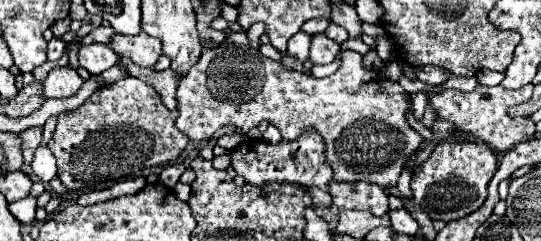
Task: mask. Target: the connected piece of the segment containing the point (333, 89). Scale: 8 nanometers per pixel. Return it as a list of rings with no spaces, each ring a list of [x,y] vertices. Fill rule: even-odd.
[[[222,44],[220,48],[202,52],[200,60],[180,80],[176,100],[176,126],[184,134],[188,134],[190,140],[210,140],[212,134],[226,124],[234,124],[238,130],[248,132],[262,120],[268,120],[282,132],[284,138],[298,138],[304,130],[308,130],[308,126],[316,126],[316,130],[326,142],[326,158],[330,168],[334,170],[334,180],[340,182],[364,180],[374,182],[382,188],[392,186],[398,182],[398,176],[412,158],[412,154],[424,142],[422,136],[416,130],[412,130],[404,120],[408,106],[404,88],[398,82],[386,80],[376,70],[366,70],[362,66],[362,54],[352,50],[342,52],[342,68],[336,74],[318,80],[306,74],[284,70],[278,62],[264,58],[252,46]]]

